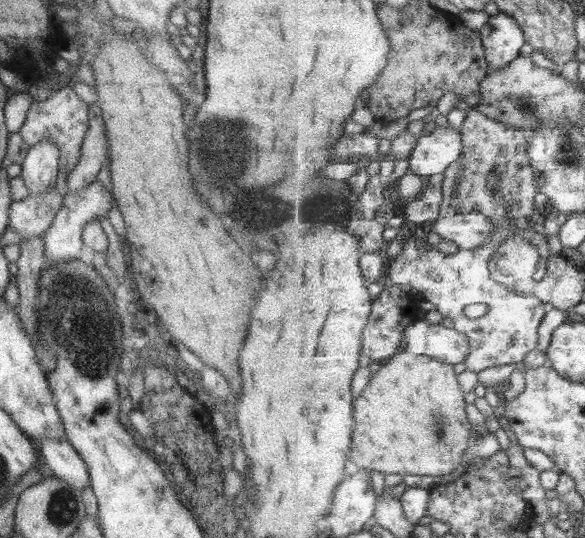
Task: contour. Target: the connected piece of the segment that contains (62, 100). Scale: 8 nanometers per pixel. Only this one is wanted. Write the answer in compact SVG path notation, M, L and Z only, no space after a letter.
M63 85L58 91L50 91L45 101L31 100L26 110L24 123L19 129L19 134L25 140L28 147L47 138L57 146L59 151L58 168L67 168L67 171L75 167L81 155L81 140L88 129L88 105L85 104L69 85Z

